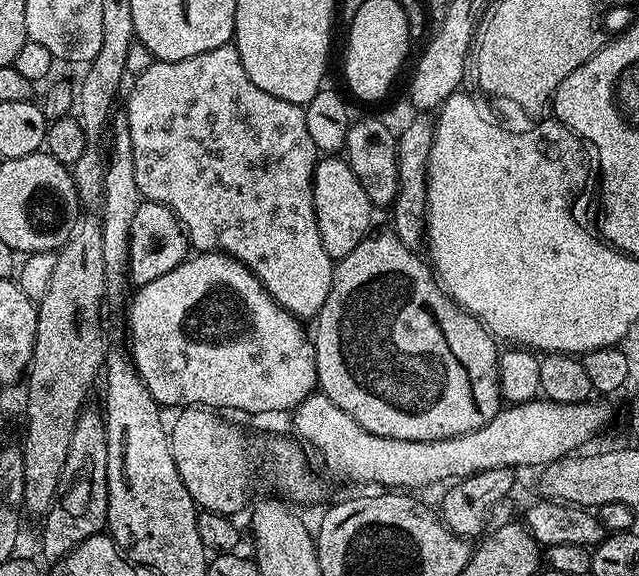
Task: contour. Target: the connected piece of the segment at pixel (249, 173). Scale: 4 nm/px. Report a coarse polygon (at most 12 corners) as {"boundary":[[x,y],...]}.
{"boundary":[[235,44],[153,60],[126,116],[141,198],[315,318],[303,108]]}

